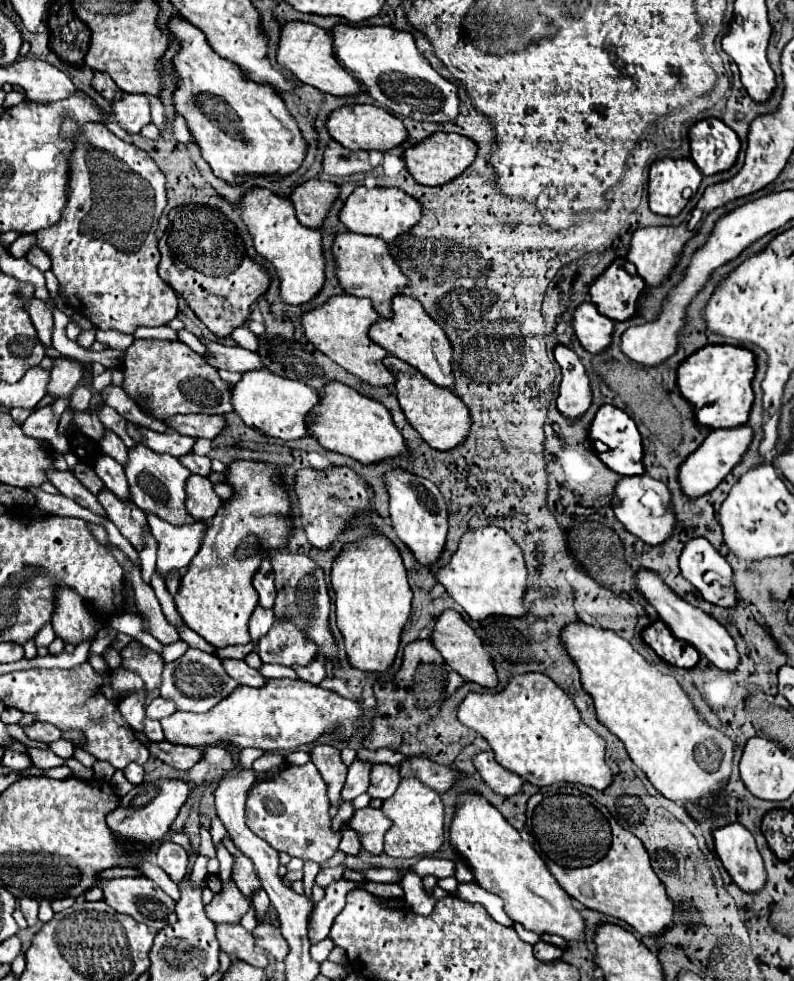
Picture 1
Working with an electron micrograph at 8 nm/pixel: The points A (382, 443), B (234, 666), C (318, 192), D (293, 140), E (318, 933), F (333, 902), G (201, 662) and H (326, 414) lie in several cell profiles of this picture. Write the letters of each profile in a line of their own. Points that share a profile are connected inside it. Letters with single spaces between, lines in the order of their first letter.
A H
B
C
D
E F
G

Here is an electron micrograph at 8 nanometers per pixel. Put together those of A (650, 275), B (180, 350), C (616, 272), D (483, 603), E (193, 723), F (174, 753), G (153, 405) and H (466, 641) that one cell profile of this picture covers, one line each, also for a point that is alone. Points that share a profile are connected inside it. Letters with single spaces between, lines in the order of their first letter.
A
B G
C
D
E
F
H

